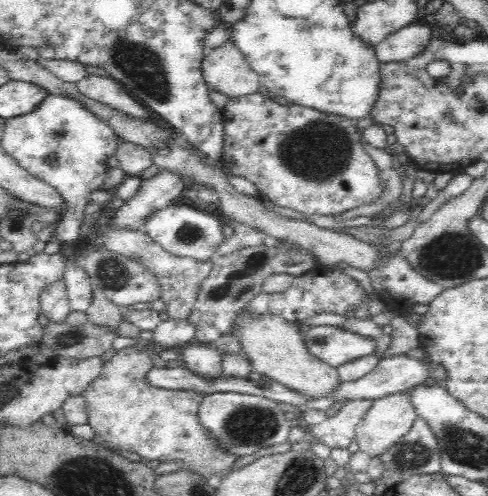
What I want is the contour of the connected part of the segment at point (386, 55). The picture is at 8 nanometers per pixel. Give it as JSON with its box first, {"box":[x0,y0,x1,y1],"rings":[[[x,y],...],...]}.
{"box":[374,24,436,63],"rings":[[[410,24],[389,34],[374,47],[380,63],[398,63],[420,55],[428,44],[436,43],[430,26]]]}

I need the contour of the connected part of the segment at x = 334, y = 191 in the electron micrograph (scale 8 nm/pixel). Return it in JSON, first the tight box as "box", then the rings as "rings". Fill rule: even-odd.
{"box":[220,91,384,216],"rings":[[[258,91],[230,98],[222,112],[225,129],[220,161],[223,166],[230,168],[234,176],[244,176],[250,180],[262,200],[296,210],[304,216],[334,216],[362,204],[375,202],[384,191],[381,171],[362,145],[362,130],[346,117],[324,114],[324,111],[296,103],[287,106]]]}

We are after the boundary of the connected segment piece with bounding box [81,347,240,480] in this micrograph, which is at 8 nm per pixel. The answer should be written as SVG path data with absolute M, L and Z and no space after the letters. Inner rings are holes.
M124 347L110 360L106 361L96 377L81 394L87 407L87 424L94 429L96 435L101 436L105 445L117 452L136 453L140 458L149 461L181 462L184 469L194 472L206 480L218 476L224 479L230 472L236 470L236 462L240 457L226 452L224 447L209 434L209 430L202 427L199 420L199 409L204 401L204 393L155 388L148 384L146 375L153 367L153 361L141 347Z

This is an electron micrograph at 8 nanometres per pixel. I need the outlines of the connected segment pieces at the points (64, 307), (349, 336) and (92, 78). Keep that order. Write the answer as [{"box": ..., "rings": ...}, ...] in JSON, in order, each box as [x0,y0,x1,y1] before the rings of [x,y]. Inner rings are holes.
[{"box":[38,280,73,323],"rings":[[[56,280],[54,284],[50,284],[48,288],[44,289],[38,302],[38,308],[48,318],[49,322],[66,323],[66,318],[73,310],[67,299],[64,280]]]},{"box":[303,327,375,368],"rings":[[[310,327],[303,335],[308,352],[334,368],[374,353],[375,338],[364,338],[342,327]]]},{"box":[76,74,150,122],"rings":[[[88,74],[86,78],[82,78],[80,82],[77,82],[76,86],[90,100],[101,102],[114,110],[119,110],[130,116],[130,118],[150,122],[150,116],[146,108],[134,100],[121,83],[114,81],[110,77]]]}]

